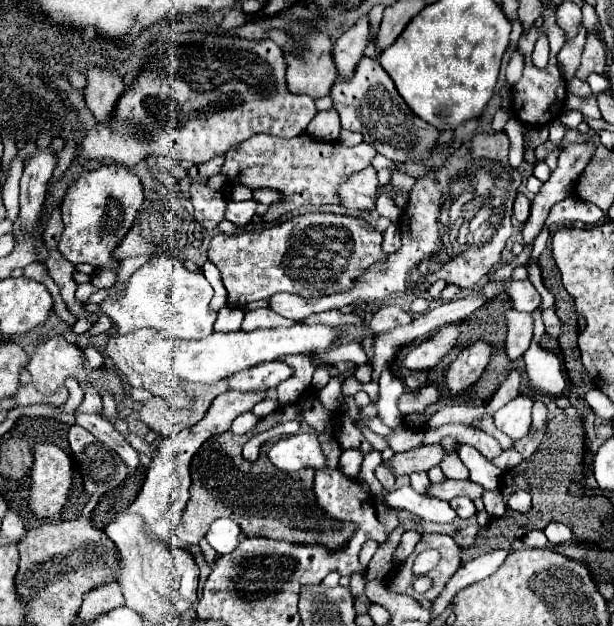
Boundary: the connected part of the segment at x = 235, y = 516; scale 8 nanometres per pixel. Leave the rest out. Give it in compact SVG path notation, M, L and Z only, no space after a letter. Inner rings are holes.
M227 431L205 441L195 453L191 461L191 497L179 525L173 531L181 541L197 545L201 535L205 535L209 525L219 517L237 521L247 537L273 537L293 543L323 543L329 549L341 547L355 533L355 525L329 521L313 501L305 501L305 495L311 497L313 469L301 469L293 473L281 471L269 461L267 451L263 451L261 457L251 463L241 455L243 443L243 437ZM335 529L341 529L341 535L333 535Z

